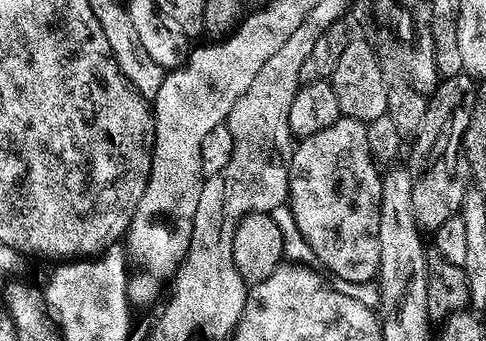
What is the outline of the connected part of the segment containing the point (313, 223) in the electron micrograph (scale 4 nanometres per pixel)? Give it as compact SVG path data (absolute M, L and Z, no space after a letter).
M341 118L334 122L334 126L318 130L318 134L303 137L293 147L288 166L287 203L292 206L292 220L296 223L301 238L316 255L315 263L321 269L329 268L338 279L345 280L348 284L375 281L380 271L379 214L382 172L380 168L376 169L372 159L374 153L367 144L367 123L363 120Z

